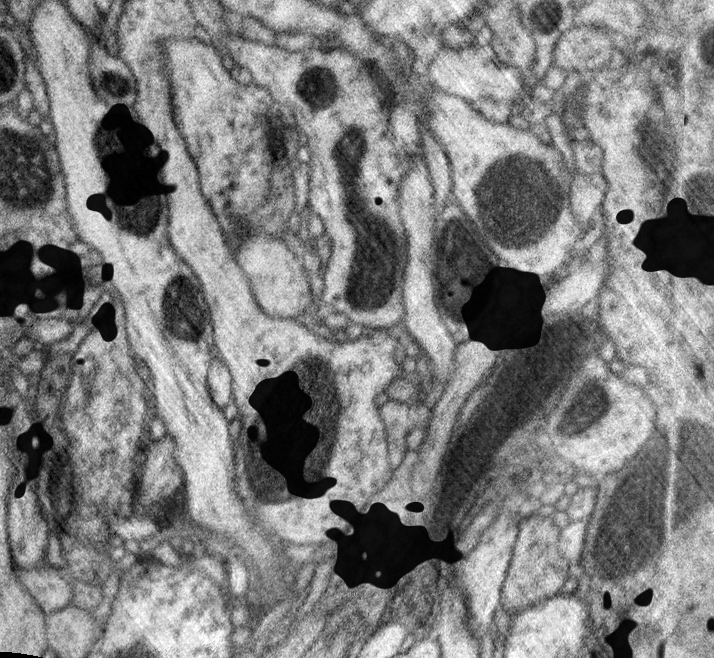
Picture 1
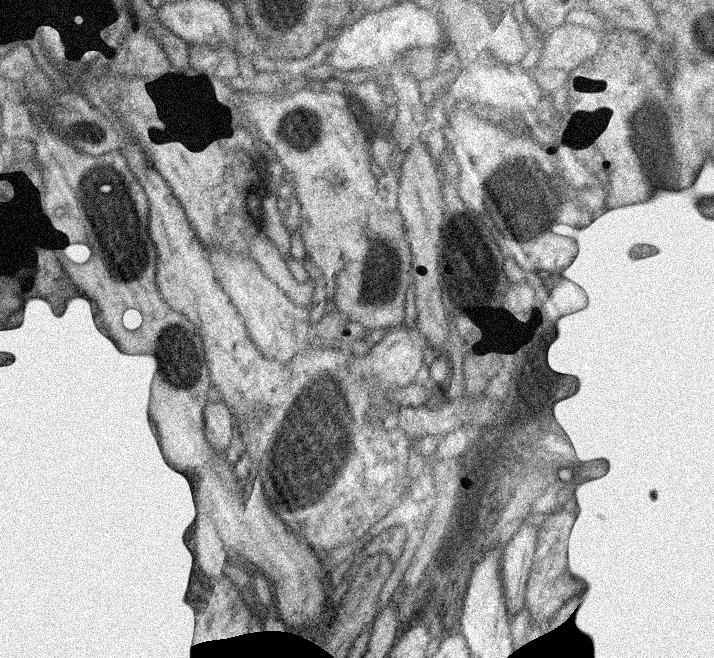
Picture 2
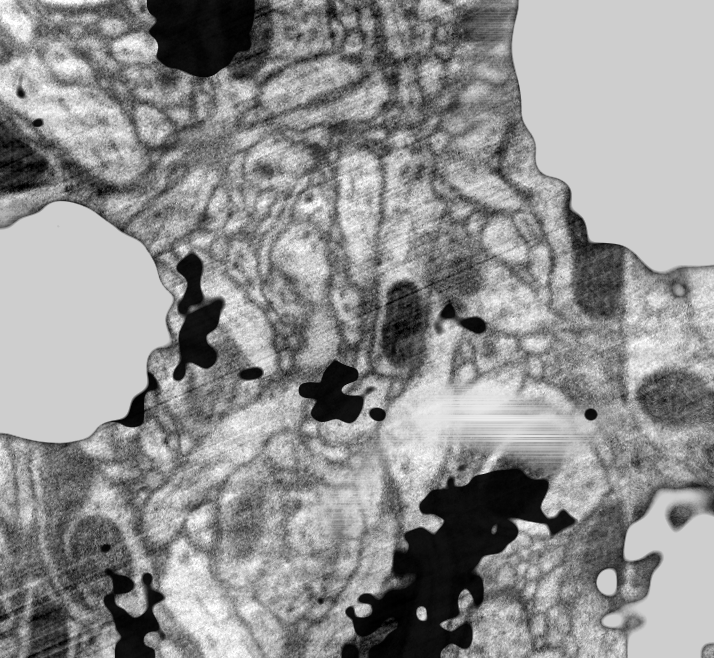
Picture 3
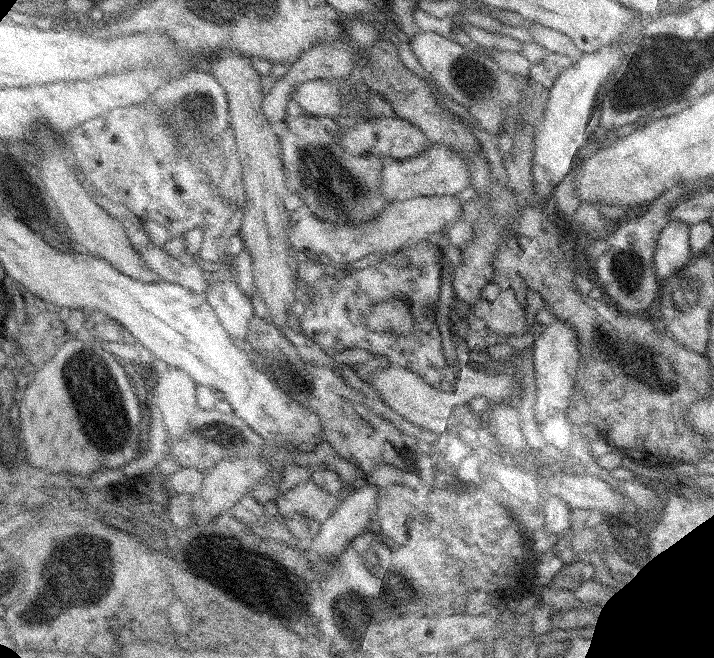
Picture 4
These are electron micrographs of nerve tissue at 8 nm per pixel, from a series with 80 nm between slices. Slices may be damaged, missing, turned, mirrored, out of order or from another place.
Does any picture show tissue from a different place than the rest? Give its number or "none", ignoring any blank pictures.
none

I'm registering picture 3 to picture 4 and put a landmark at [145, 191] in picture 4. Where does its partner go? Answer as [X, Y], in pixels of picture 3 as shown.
[315, 534]

